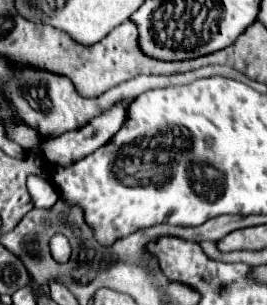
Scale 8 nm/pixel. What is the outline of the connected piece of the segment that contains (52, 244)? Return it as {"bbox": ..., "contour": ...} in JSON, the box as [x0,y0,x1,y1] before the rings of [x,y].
{"bbox":[49,233,72,263],"contour":[[[55,233],[49,241],[49,249],[51,249],[51,255],[57,263],[63,263],[70,258],[72,253],[72,247],[69,241],[59,241],[59,235]]]}

